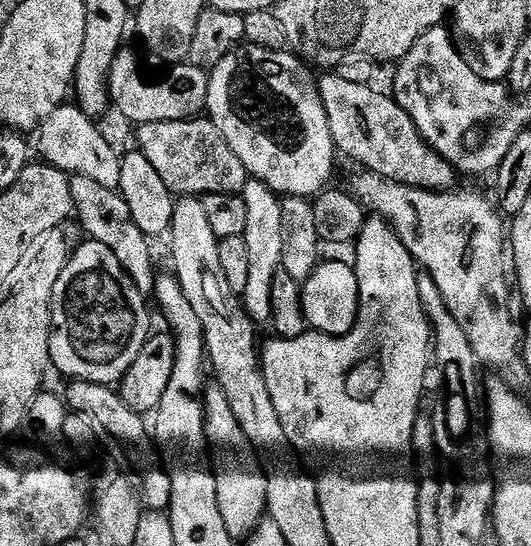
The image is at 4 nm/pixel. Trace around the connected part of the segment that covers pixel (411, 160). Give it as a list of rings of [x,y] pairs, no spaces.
[[[336,74],[321,76],[319,80],[323,110],[327,110],[327,122],[331,126],[331,138],[334,149],[345,156],[350,156],[360,167],[367,172],[374,172],[384,176],[387,180],[394,180],[400,184],[407,184],[412,188],[432,188],[434,190],[448,190],[458,183],[459,176],[452,164],[436,152],[428,142],[421,137],[421,131],[415,122],[399,106],[392,95],[383,93],[373,84],[347,82],[347,78]]]

